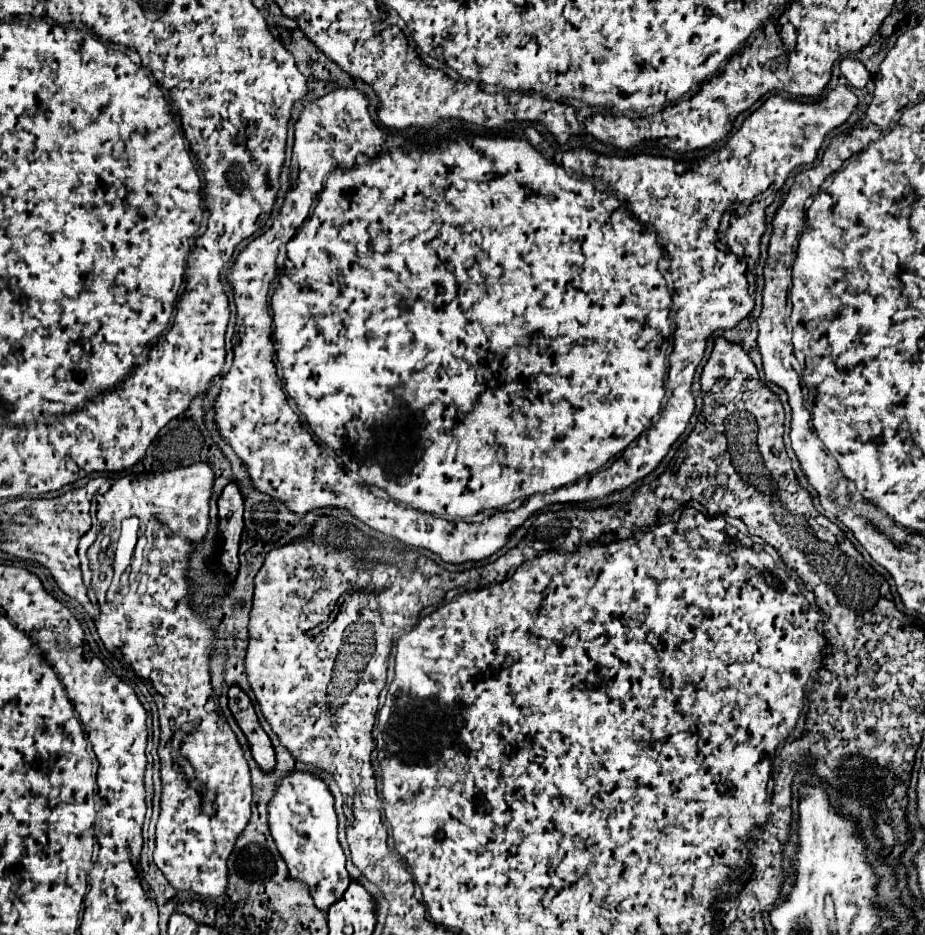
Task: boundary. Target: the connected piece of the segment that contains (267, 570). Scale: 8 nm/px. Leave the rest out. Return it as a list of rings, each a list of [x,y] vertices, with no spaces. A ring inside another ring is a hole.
[[[321,516],[315,524],[313,542],[287,544],[267,554],[267,562],[255,576],[255,598],[249,620],[245,672],[267,722],[279,736],[281,744],[295,756],[295,760],[331,772],[343,796],[351,796],[355,800],[355,796],[367,796],[367,792],[377,786],[375,770],[371,764],[371,752],[375,750],[371,732],[375,728],[379,711],[379,692],[387,682],[393,638],[401,632],[411,630],[419,622],[423,608],[439,606],[449,590],[463,586],[459,582],[459,572],[447,572],[429,558],[419,560],[419,568],[413,572],[389,564],[375,564],[373,568],[367,568],[363,560],[359,562],[353,550],[337,552],[319,542],[321,534],[333,530],[335,522],[327,516]],[[341,594],[349,594],[349,602],[341,606],[343,622],[329,624],[327,630],[319,632],[315,638],[309,636],[309,630],[329,618]]]

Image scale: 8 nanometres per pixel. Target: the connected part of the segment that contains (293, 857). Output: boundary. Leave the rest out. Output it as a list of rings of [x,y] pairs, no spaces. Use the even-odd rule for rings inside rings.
[[[291,770],[283,776],[281,782],[275,784],[275,794],[269,800],[269,828],[291,878],[309,886],[319,910],[327,910],[335,900],[343,898],[351,878],[345,870],[345,854],[337,840],[333,794],[321,778],[301,770]]]

